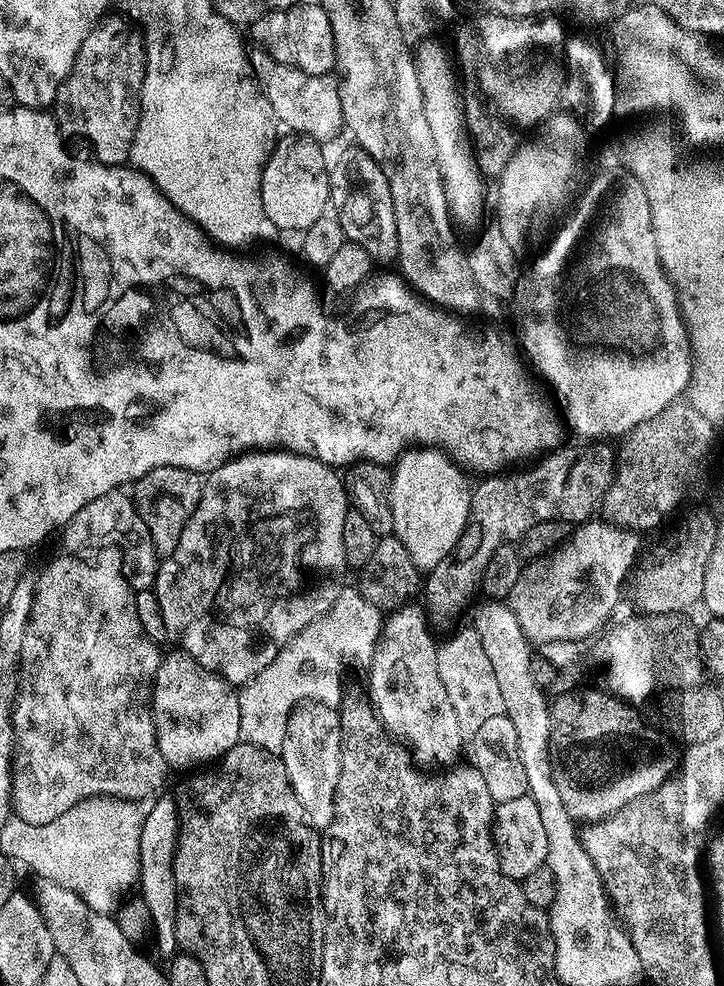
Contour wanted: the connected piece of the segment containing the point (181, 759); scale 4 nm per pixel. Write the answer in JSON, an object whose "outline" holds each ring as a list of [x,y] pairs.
{"outline":[[[172,650],[169,656],[167,653],[156,671],[156,681],[152,684],[152,721],[156,727],[158,750],[162,750],[162,758],[166,758],[172,770],[211,765],[223,758],[235,744],[241,743],[240,698],[237,689],[218,673],[206,670],[206,666],[194,662],[194,658],[179,650]]]}

